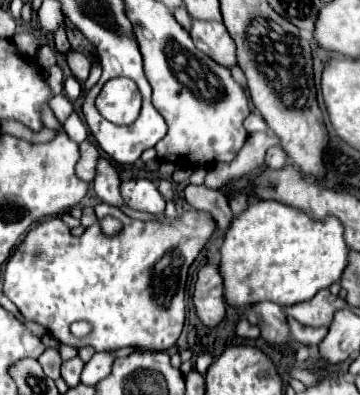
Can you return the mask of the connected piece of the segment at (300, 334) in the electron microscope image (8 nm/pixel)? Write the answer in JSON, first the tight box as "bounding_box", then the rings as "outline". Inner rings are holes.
{"bounding_box":[288,316,328,346],"outline":[[[288,316],[288,324],[290,324],[290,332],[292,332],[292,338],[296,342],[302,342],[306,346],[316,346],[322,342],[322,338],[328,334],[328,328],[312,328],[312,326],[302,326],[298,324],[294,318]]]}

